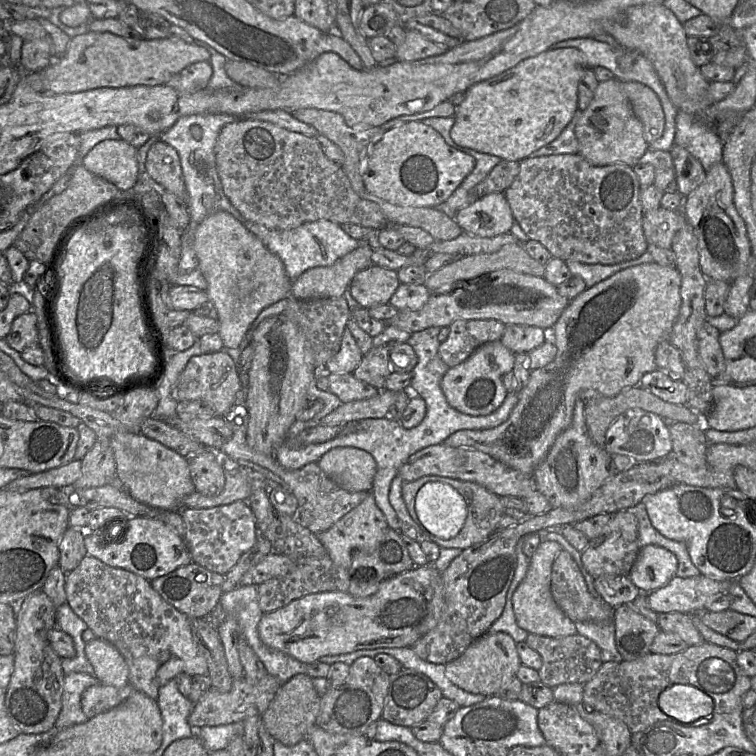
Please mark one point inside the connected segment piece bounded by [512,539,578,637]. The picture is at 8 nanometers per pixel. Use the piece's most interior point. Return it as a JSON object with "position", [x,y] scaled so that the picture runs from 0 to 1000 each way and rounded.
{"position":[708,807]}

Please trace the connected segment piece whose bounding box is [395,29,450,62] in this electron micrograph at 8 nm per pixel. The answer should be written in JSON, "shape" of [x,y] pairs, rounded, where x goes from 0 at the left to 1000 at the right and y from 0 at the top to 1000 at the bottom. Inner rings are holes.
{"shape":[[[538,38],[534,56],[522,65],[522,77],[526,81],[552,81],[589,71],[594,65],[590,60],[565,52],[549,38]]]}

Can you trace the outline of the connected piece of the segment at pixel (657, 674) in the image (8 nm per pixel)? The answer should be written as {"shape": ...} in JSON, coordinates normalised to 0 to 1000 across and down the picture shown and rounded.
{"shape":[[[939,851],[910,854],[894,865],[858,864],[841,873],[799,876],[786,896],[772,905],[771,927],[780,937],[825,955],[836,971],[873,954],[893,954],[870,933],[873,917],[892,906],[915,906],[944,927],[942,946],[984,938],[981,922],[993,910],[993,898],[975,878],[975,862]]]}

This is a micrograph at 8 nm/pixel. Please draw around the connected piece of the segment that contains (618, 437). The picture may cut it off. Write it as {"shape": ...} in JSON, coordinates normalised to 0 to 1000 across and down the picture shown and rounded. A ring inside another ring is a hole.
{"shape":[[[848,540],[831,541],[813,554],[802,570],[799,591],[807,602],[827,602],[845,612],[870,611],[890,602],[888,574],[881,556]]]}

